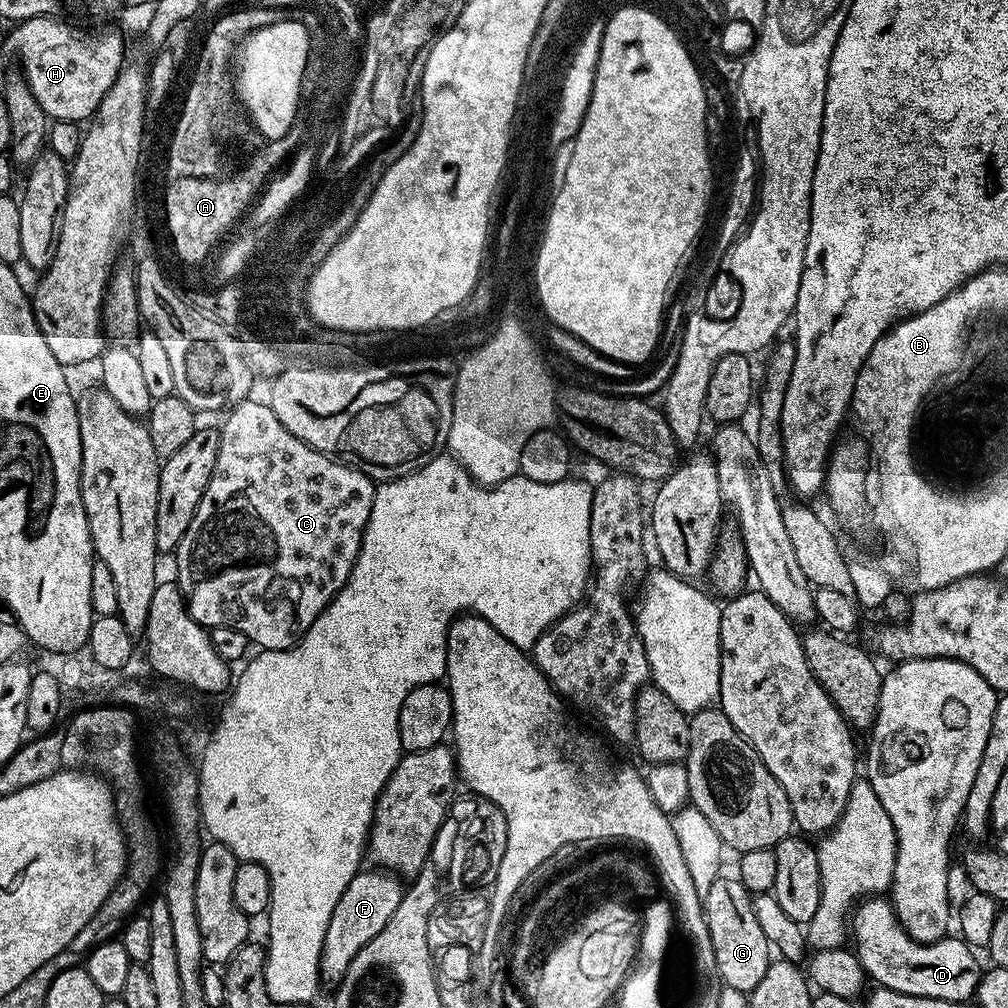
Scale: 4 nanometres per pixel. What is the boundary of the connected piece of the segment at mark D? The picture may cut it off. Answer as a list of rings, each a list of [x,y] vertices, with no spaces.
[[[884,898],[861,899],[850,916],[850,936],[856,939],[854,951],[865,973],[873,976],[879,987],[902,994],[971,1001],[982,975],[977,953],[952,934],[932,944],[919,944],[897,920],[891,903],[880,899]]]

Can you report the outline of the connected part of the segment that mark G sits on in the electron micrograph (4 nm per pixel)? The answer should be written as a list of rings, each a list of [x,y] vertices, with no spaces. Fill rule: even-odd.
[[[721,874],[702,901],[712,943],[710,960],[715,975],[720,975],[719,983],[750,994],[762,982],[770,963],[770,945],[766,934],[762,934],[762,926],[758,926],[758,918],[754,918],[752,896],[740,879],[732,877],[731,880],[727,874]]]

